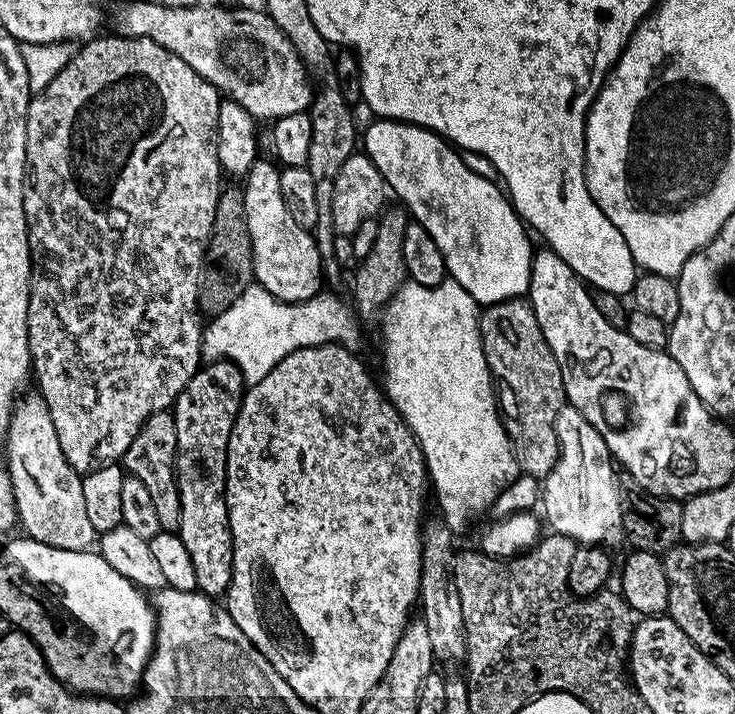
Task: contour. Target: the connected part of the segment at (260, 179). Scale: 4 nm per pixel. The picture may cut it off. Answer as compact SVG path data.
M258 158L242 177L246 198L246 226L250 230L252 243L254 280L285 304L297 304L320 295L324 264L320 261L320 248L312 237L313 233L298 226L298 222L290 218L290 210L286 210L286 202L282 202L280 168L269 160Z

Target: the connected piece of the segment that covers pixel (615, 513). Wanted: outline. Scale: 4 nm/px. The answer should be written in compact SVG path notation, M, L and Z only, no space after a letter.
M565 404L555 420L555 433L559 438L559 458L551 474L542 482L540 502L550 525L549 529L560 534L571 535L577 543L598 544L607 548L623 543L621 489L618 490L611 452L605 439L594 426L586 421L585 415L576 407Z

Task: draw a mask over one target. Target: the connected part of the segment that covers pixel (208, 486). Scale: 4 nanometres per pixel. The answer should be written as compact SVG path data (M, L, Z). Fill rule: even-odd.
M184 404L184 408L192 408L192 420L184 416L176 427L176 485L182 504L178 535L190 553L190 562L194 562L197 589L206 596L220 598L227 593L232 577L232 531L228 525L226 474L228 448L220 448L220 444L228 443L220 440L220 436L224 436L220 428L228 428L228 424L234 424L236 420L208 420L208 416L200 416L200 412L208 412L208 404ZM212 424L216 424L216 436L208 436Z

